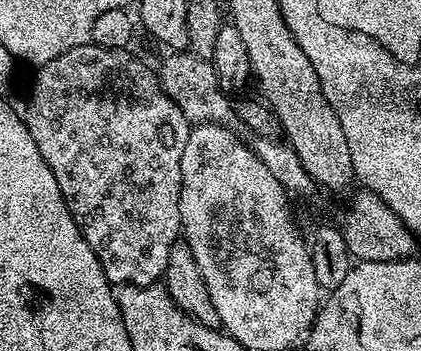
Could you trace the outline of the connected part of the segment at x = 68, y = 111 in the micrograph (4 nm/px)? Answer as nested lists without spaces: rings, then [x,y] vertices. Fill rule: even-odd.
[[[93,43],[72,47],[72,51],[64,51],[62,55],[56,55],[48,63],[37,66],[34,77],[34,86],[30,89],[30,101],[25,102],[25,109],[30,113],[30,125],[28,131],[32,139],[36,139],[36,147],[40,147],[40,155],[44,155],[44,163],[48,167],[54,165],[51,169],[52,175],[56,175],[56,183],[62,181],[60,195],[66,193],[63,197],[64,203],[70,201],[68,211],[72,219],[80,227],[84,239],[88,239],[88,247],[96,251],[96,259],[104,267],[104,275],[109,279],[110,284],[115,287],[124,285],[152,285],[161,282],[164,278],[164,284],[168,295],[172,295],[172,303],[180,307],[192,319],[196,319],[204,327],[216,329],[220,326],[220,315],[216,315],[216,307],[212,307],[212,295],[208,295],[208,283],[204,283],[204,275],[200,275],[200,267],[196,267],[196,255],[186,246],[185,240],[180,239],[182,232],[182,220],[180,219],[180,187],[182,186],[182,172],[180,171],[180,158],[184,155],[184,143],[188,143],[188,135],[192,124],[182,113],[180,107],[168,96],[162,89],[159,81],[159,74],[130,54],[126,49],[105,49]],[[173,249],[171,256],[170,269],[168,272],[162,270],[166,264],[167,250]]]

